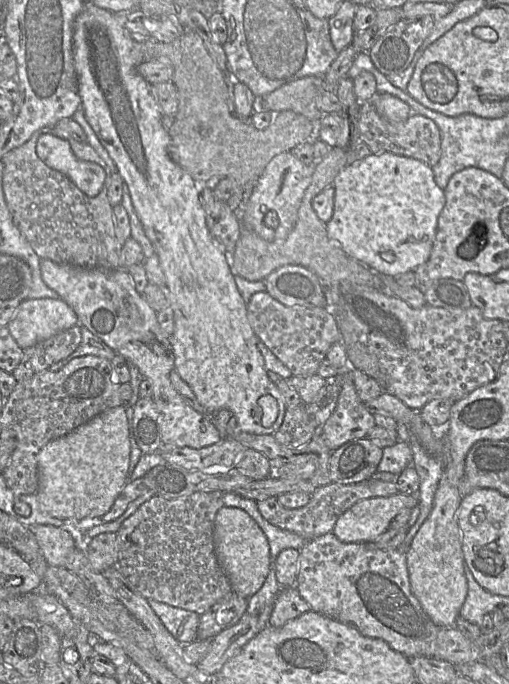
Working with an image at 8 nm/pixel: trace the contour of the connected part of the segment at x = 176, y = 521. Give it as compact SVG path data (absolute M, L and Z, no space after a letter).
M220 491L195 492L177 499L153 496L121 525L117 532L117 557L113 567L144 598L204 614L231 592L231 584L221 569L213 539L217 512L224 506Z

